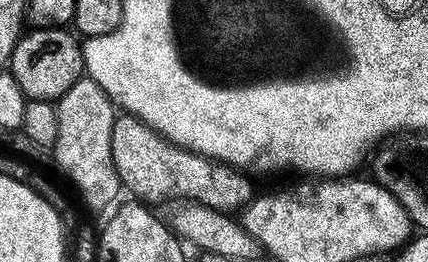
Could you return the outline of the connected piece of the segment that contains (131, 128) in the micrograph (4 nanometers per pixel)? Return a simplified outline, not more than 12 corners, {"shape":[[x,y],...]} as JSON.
{"shape":[[114,116],[111,159],[142,203],[220,213],[255,196],[248,172]]}

